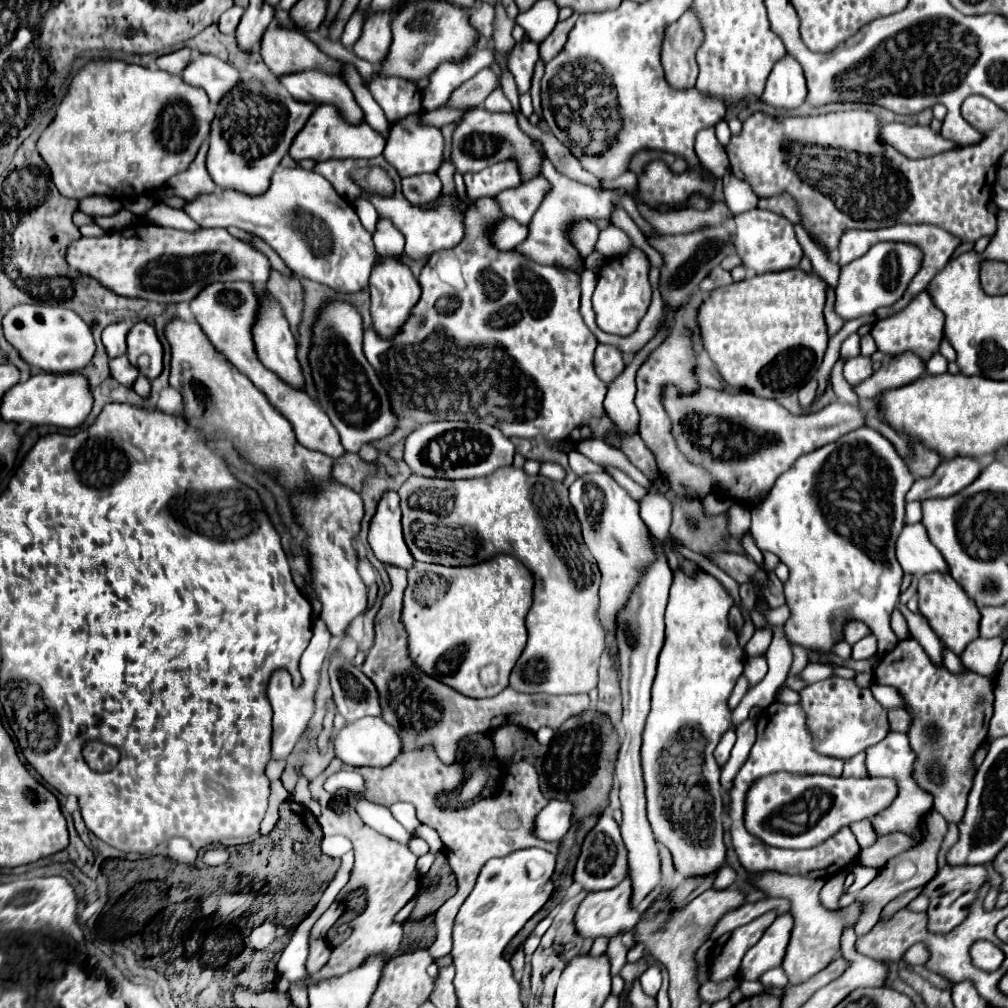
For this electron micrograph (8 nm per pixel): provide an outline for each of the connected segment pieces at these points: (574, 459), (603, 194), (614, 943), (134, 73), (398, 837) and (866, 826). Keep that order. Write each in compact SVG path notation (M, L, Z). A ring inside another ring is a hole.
M570 451L570 453L568 453L568 457L570 457L570 467L572 467L572 471L574 471L578 477L582 477L584 473L604 471L604 469L600 469L600 465L592 463L588 457L584 457L584 455L582 455L582 453L578 453L578 451Z
M544 159L544 177L552 183L552 191L546 195L546 199L542 201L540 209L534 213L532 221L530 221L530 235L524 243L520 243L516 249L520 249L520 253L528 253L528 257L532 257L532 261L540 261L542 265L560 265L564 269L572 269L572 271L582 271L584 267L584 259L578 253L578 249L570 243L568 239L568 231L576 221L610 221L612 213L620 207L620 193L622 191L600 191L594 189L590 185L572 181L564 175L560 175L554 165Z
M616 935L609 940L607 947L607 955L611 964L611 976L618 975L620 969L626 963L627 948L622 942L623 935Z
M100 59L100 61L90 61L86 63L72 79L66 95L62 97L60 105L58 105L58 113L54 115L54 119L50 121L50 125L42 131L36 147L38 147L38 153L40 157L44 159L44 163L48 165L50 169L50 175L52 175L52 181L56 185L56 189L64 195L64 197L70 197L70 199L84 199L84 197L90 197L90 195L98 195L98 193L124 193L124 195L108 195L108 197L134 197L134 195L144 195L144 193L150 193L154 189L158 189L160 185L164 185L164 181L168 181L168 177L176 175L176 173L182 173L190 163L192 163L192 157L196 157L200 145L204 143L204 139L208 137L210 133L210 123L212 123L212 107L210 107L210 101L208 101L208 95L204 93L204 89L196 89L188 83L184 83L182 77L178 75L170 75L166 71L160 71L160 69L150 69L150 67L140 67L140 65L132 65L132 63L126 63L126 61L118 61L118 59Z
M358 797L358 805L356 805L356 813L360 815L360 819L370 825L372 829L376 829L378 833L394 839L394 841L400 841L404 845L408 845L410 841L410 835L408 831L392 817L390 809L388 807L382 807L382 805L376 805L374 801L370 799L364 799L364 797Z
M858 821L858 823L856 823L854 827L850 827L850 829L852 829L852 833L856 835L856 841L858 841L858 845L860 845L862 849L876 843L876 833L874 833L870 821Z

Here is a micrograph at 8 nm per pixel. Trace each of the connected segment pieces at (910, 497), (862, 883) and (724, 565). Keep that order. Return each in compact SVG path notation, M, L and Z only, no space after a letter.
M954 457L940 463L940 469L932 475L932 481L916 481L906 494L906 501L916 501L916 497L950 497L968 487L980 473L984 465L974 457Z
M854 865L854 883L848 887L846 893L858 893L860 889L864 889L874 877L876 877L878 869L872 869L872 867L862 867L862 865Z
M716 553L710 557L722 571L726 571L736 583L748 583L754 569L758 569L758 565L754 561L750 561L744 555L734 555L734 553Z

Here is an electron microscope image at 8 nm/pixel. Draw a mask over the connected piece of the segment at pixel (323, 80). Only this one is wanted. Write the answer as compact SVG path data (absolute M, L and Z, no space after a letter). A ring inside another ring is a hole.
M312 69L302 73L280 75L278 79L298 101L316 101L318 105L332 103L342 111L344 119L350 123L360 123L364 119L364 113L354 101L352 91L344 81L340 81L338 75Z

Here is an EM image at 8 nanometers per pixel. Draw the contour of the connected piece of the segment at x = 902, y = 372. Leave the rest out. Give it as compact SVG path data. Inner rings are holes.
M902 353L900 357L892 357L870 379L862 381L852 389L858 395L858 399L870 399L888 389L898 389L916 381L924 371L926 365L920 363L920 357L916 357L914 353Z

